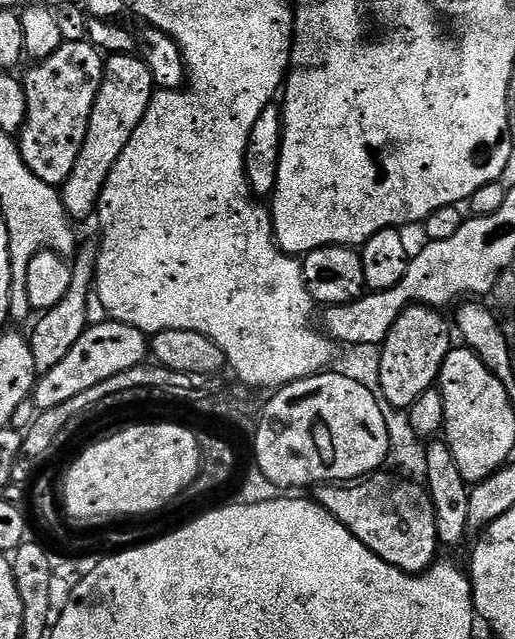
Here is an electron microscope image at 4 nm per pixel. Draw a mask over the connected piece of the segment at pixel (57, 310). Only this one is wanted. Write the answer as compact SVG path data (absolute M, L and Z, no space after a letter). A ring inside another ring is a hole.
M95 241L87 242L78 247L74 253L75 260L71 262L71 273L73 274L70 282L69 291L62 298L57 306L53 306L45 312L39 322L34 326L32 332L29 332L28 340L30 348L33 350L33 364L36 375L49 373L69 354L74 343L81 338L81 334L89 326L89 298L94 287L96 278L96 268L100 258L100 245Z

